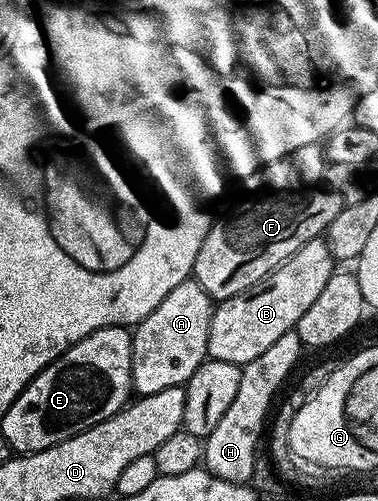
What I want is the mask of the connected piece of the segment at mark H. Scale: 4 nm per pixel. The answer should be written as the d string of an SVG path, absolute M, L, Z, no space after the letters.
M293 331L281 335L275 343L270 343L270 347L266 347L266 351L262 351L262 355L258 355L258 359L242 366L238 391L230 402L230 408L227 409L226 415L222 415L222 419L218 419L218 427L214 427L214 431L210 431L210 435L202 441L204 447L202 465L209 473L218 475L218 479L226 479L239 485L253 480L251 477L256 473L256 448L262 445L266 422L277 400L276 392L279 391L280 384L287 379L288 372L295 367L300 352L302 352L300 336Z

